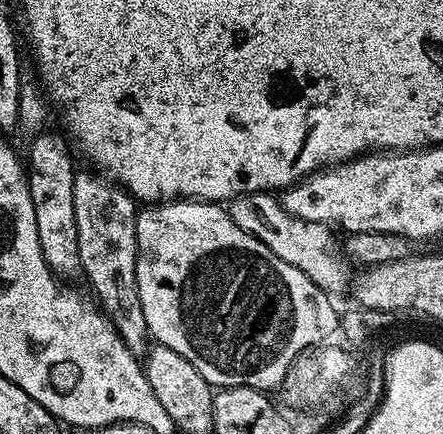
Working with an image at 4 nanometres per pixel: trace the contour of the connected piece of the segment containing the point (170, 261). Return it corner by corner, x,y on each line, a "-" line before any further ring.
172,199
163,201
153,205
146,205
139,210
138,220
136,221
136,241
138,242
138,256
136,257
136,285
140,289
140,305
144,305
144,321
150,330
149,338
154,343
163,343
168,345
168,349
172,349
176,353
180,353
180,357
184,357
184,361
192,361
192,365
196,365
196,373
200,373
200,377
204,377
204,381
208,381
211,388
221,389
228,387
246,386
254,390
265,393
272,392
273,387
278,387
287,382
286,374
289,367
296,357
302,351
308,351
310,346
318,343
318,339
326,339
327,341
334,337
334,322
340,318
340,311
330,304
331,296
327,292
322,291
314,282
304,273
300,273
300,269
296,269
296,265
288,265
288,261
280,261
280,257
276,257
276,253
272,253
272,249
268,249
268,245
264,245
256,237
252,237
252,233
244,233
244,229
240,229
240,225
236,225
236,221
232,221
229,210
220,203
205,203
203,199

